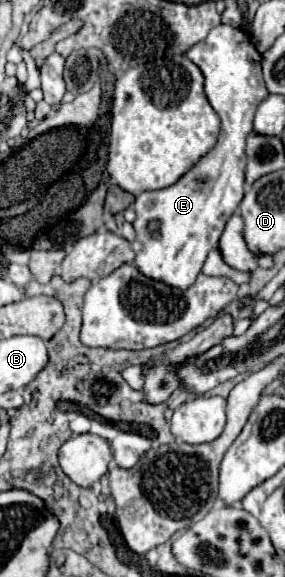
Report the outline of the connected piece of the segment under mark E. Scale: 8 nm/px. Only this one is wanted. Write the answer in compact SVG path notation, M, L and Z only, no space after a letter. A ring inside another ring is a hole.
M221 23L207 35L205 41L193 45L185 55L205 75L205 95L221 117L221 133L215 147L175 185L137 195L133 203L133 209L137 211L137 219L133 223L137 237L131 243L135 251L135 265L143 275L179 289L187 289L201 273L207 253L217 247L227 219L243 199L245 139L249 131L253 131L255 107L269 95L263 83L261 55L249 43L243 29L233 29L231 25ZM149 219L161 221L159 239L151 237L147 229Z

